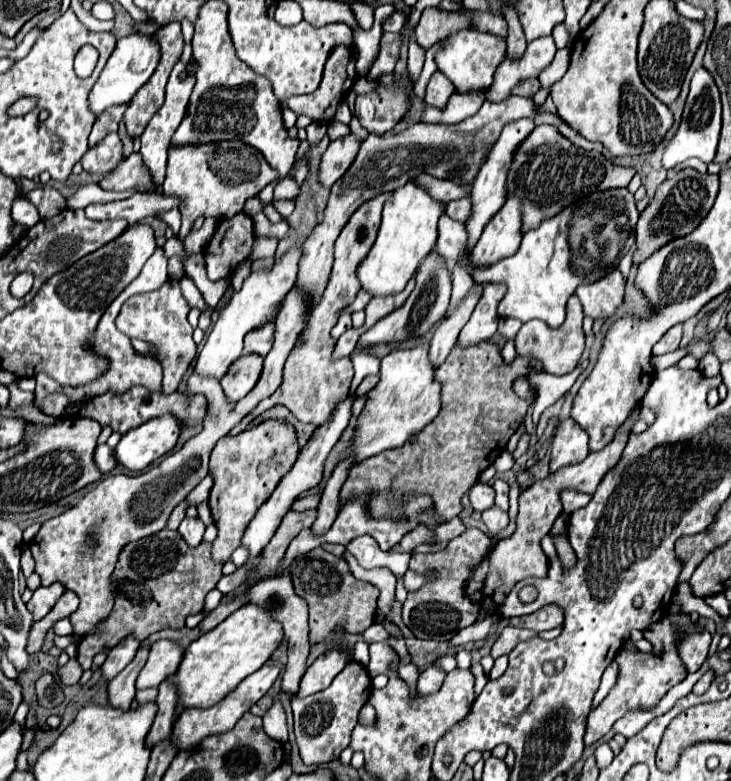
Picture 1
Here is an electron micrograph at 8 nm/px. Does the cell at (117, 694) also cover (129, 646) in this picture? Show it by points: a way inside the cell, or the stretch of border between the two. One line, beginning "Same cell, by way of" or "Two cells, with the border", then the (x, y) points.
Two cells, with the border (109, 682), (115, 679), (116, 675), (132, 662), (141, 644)

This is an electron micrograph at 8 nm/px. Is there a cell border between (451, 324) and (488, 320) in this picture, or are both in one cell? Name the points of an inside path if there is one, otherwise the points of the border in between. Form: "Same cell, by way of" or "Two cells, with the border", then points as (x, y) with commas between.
Two cells, with the border (457, 344), (460, 331), (470, 320), (482, 296), (482, 285)

